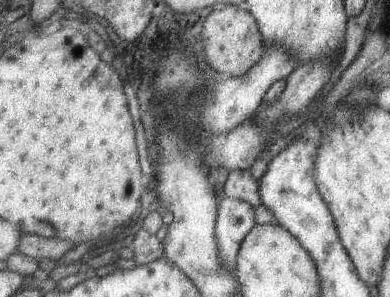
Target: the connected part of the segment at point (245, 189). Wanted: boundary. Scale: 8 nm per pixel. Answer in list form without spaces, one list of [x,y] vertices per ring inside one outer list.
[[[249,170],[229,172],[223,183],[223,193],[224,198],[243,201],[253,209],[261,204],[258,183],[251,177]]]

